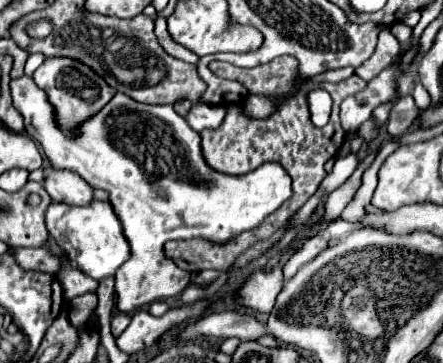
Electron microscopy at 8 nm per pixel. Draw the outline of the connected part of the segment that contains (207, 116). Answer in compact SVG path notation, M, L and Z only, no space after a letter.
M195 103L185 119L191 125L191 129L201 133L203 129L217 129L223 123L223 119L225 119L225 111L227 109L221 107L221 105Z

